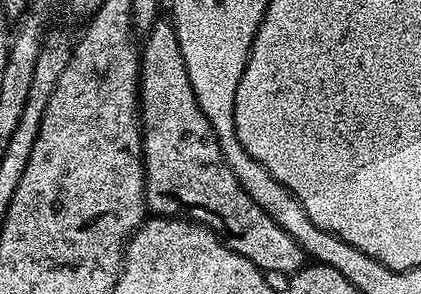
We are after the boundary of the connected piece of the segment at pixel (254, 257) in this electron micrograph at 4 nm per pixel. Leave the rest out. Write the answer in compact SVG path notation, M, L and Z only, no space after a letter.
M158 19L153 28L147 32L141 53L141 79L139 81L139 119L143 129L141 133L141 155L145 162L145 198L150 213L159 216L184 218L195 224L204 224L235 254L243 254L247 262L266 274L278 272L282 278L304 268L307 257L304 250L265 213L262 208L239 186L231 166L221 153L219 142L215 138L215 130L211 130L211 122L199 110L199 102L195 98L195 90L191 90L191 78L183 62L183 50L179 50L179 38L175 34L172 23L168 19Z

